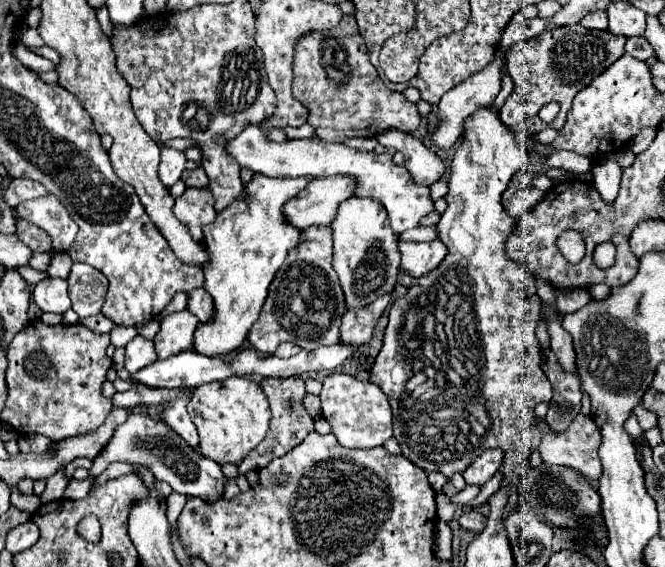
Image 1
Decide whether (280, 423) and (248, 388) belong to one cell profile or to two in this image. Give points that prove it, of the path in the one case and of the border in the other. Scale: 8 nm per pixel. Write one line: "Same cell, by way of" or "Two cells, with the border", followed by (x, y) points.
Two cells, with the border (238, 465), (266, 438), (269, 431), (271, 411), (266, 394), (262, 391), (258, 379)

